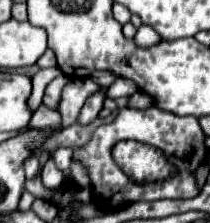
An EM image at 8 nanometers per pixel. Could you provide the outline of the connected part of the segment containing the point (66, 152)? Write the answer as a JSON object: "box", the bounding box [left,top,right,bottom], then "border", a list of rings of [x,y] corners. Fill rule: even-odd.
{"box":[53,148,73,170],"border":[[[57,148],[55,154],[53,154],[55,166],[57,166],[59,170],[67,170],[67,168],[71,166],[71,154],[73,154],[71,148]]]}

